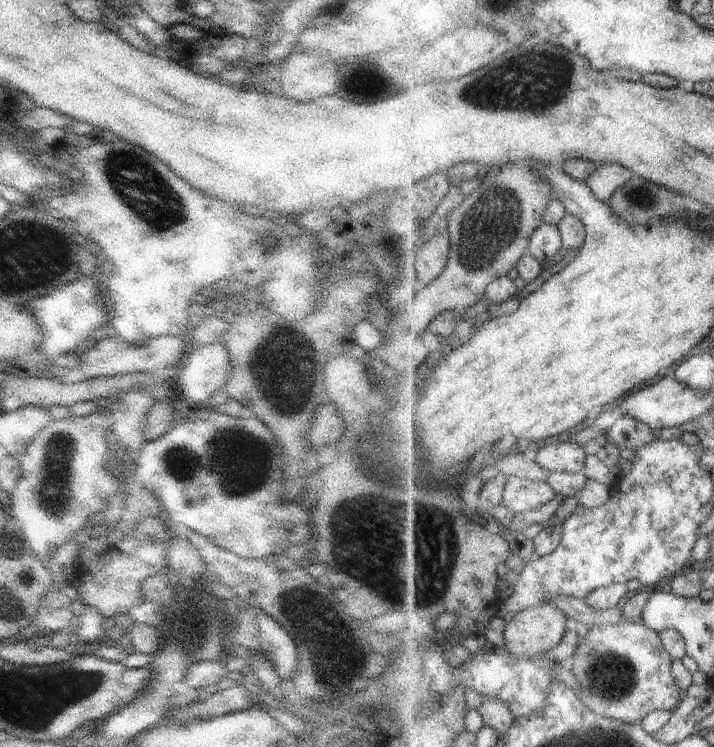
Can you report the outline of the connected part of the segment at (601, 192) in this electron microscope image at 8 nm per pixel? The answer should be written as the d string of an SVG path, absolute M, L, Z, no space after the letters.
M598 164L598 169L585 181L599 200L607 202L619 187L626 185L633 172L620 164Z

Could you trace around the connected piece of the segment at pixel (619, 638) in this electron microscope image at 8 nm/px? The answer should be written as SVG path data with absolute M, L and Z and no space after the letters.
M621 621L611 625L592 626L584 638L580 638L580 645L573 656L572 672L582 686L578 695L591 710L600 715L626 723L641 724L650 712L659 709L674 711L682 702L683 690L672 673L674 658L667 652L660 634L645 623Z

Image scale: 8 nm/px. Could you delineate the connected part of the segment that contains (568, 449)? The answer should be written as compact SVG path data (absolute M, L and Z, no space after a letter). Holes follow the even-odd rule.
M573 440L548 441L539 445L536 461L539 466L552 472L576 473L583 471L585 466L585 448ZM543 446L543 448L541 448Z

